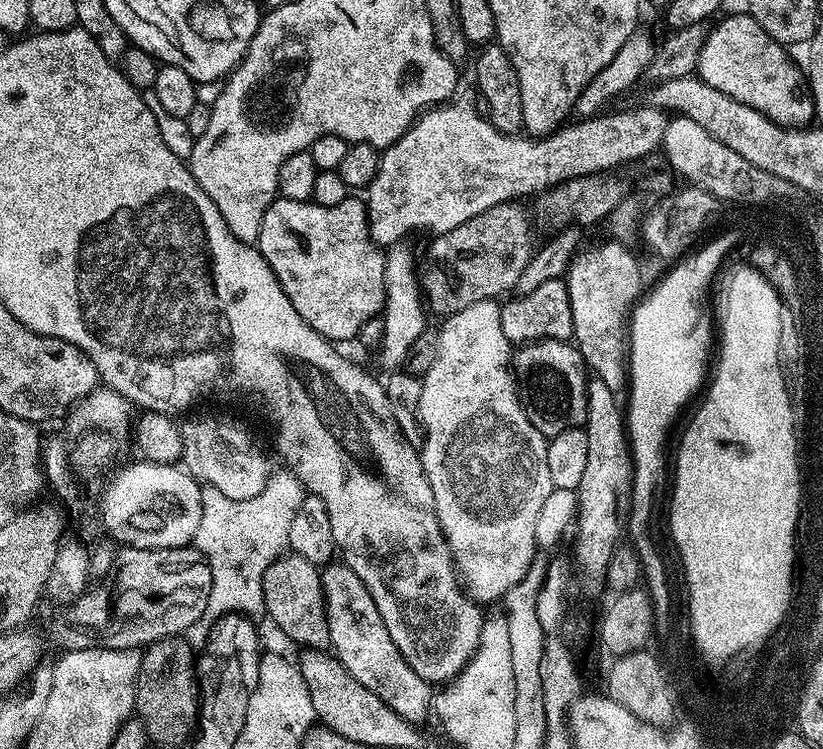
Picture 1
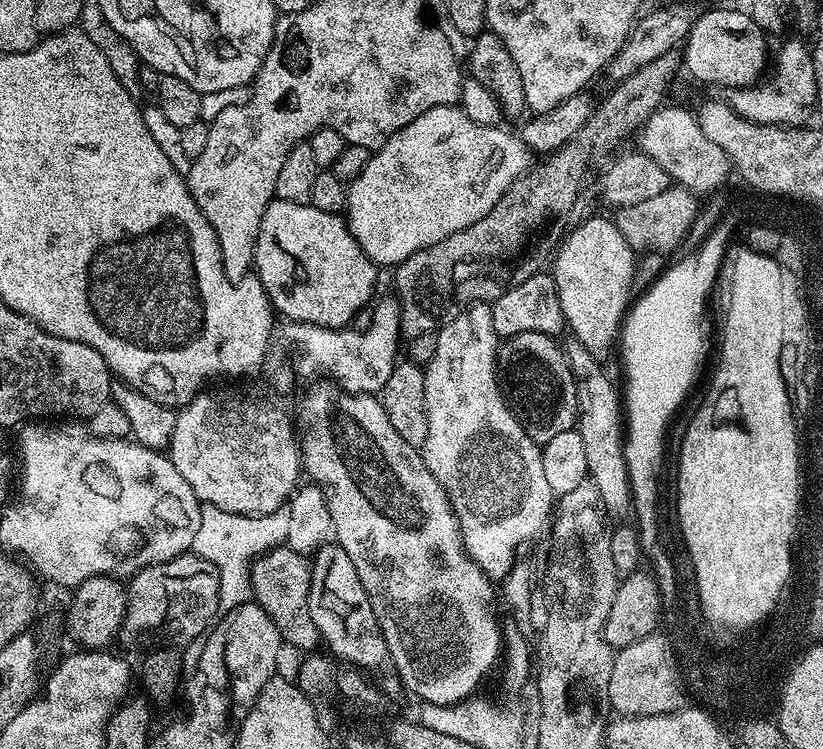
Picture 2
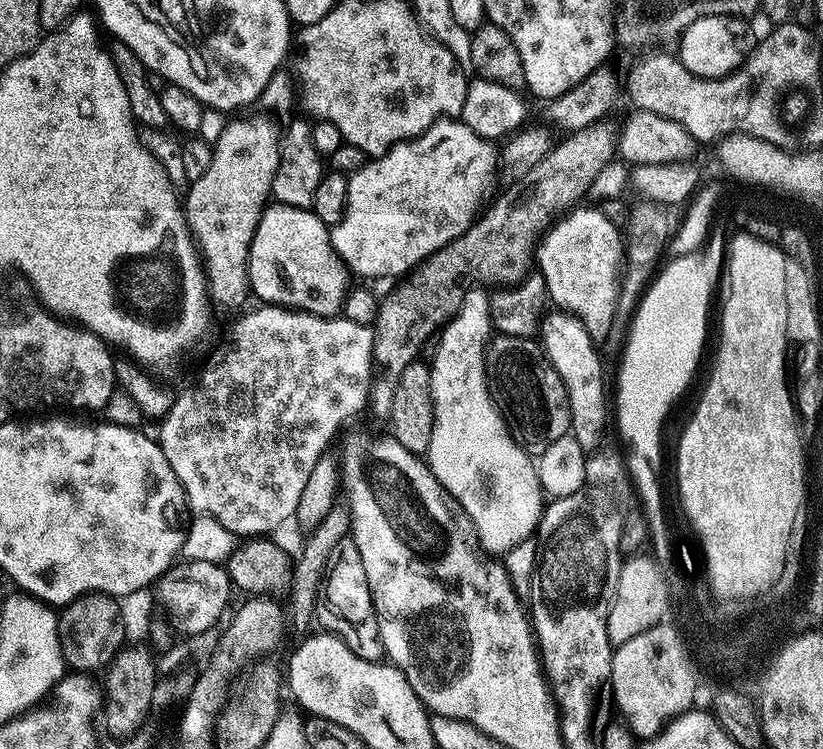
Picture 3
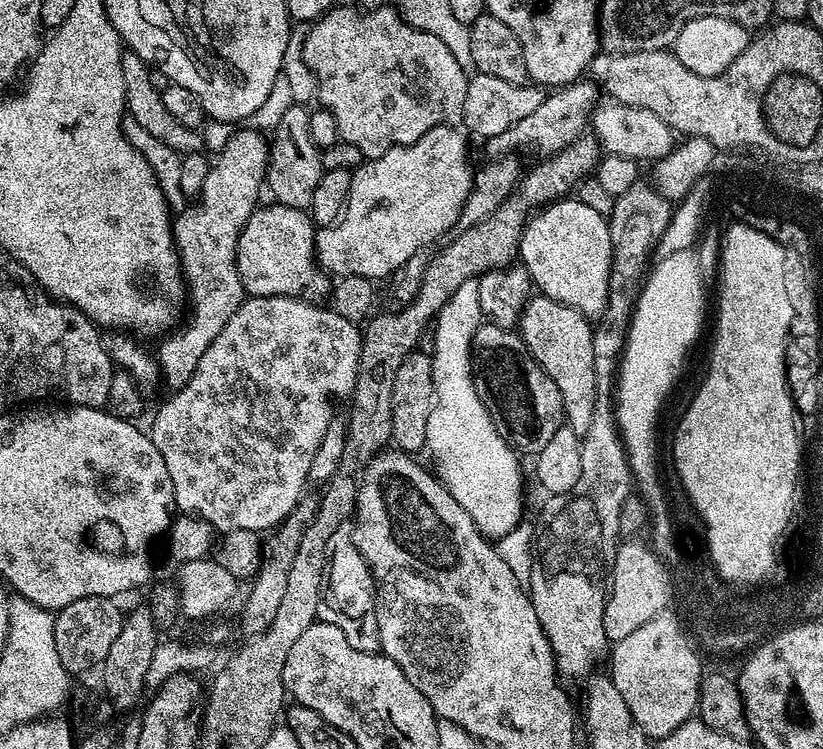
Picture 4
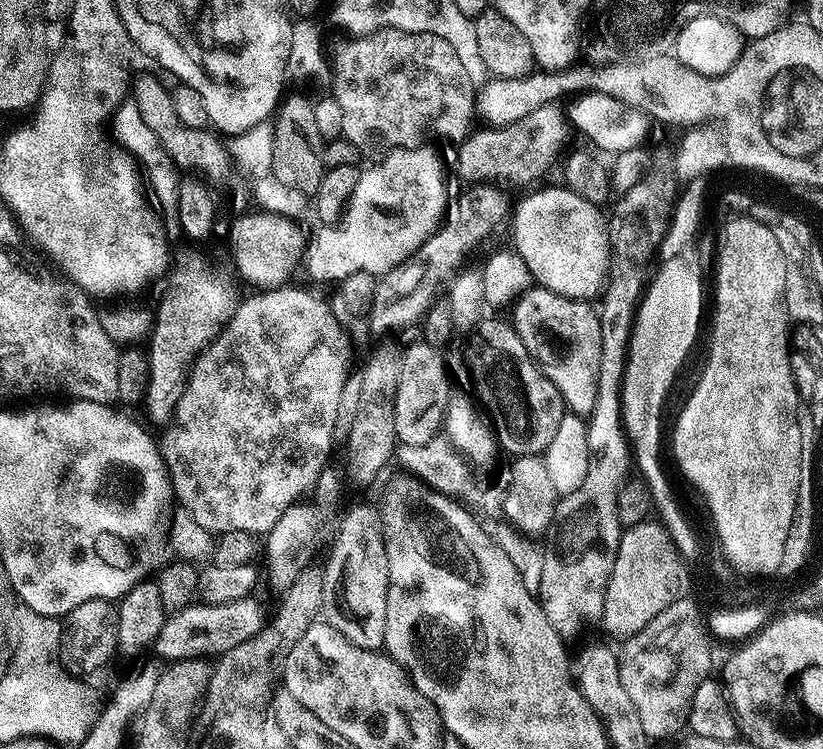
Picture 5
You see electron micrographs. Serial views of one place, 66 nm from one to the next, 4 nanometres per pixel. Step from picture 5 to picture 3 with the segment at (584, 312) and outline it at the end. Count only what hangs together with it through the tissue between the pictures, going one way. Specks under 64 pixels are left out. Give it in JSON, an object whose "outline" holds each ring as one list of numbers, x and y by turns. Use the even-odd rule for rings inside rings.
{"outline":[[552,310,540,321,538,329,538,343,544,349,544,355,554,366,554,370,562,378,566,386,566,394,570,402,570,414,572,415,571,435,586,450,596,450,600,444,600,435,604,427,610,424,610,388,604,385,604,364,600,361,600,352,597,341,590,338,590,334,577,316,563,310]]}

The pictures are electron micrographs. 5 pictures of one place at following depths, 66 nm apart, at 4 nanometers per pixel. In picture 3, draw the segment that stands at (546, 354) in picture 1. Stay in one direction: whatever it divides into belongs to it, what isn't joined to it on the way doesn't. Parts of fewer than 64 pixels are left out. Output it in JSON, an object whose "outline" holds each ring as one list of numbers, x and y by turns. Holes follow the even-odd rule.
{"outline":[[493,335,484,350,484,374,500,417,525,452,542,453,550,442,569,435,572,415,566,386,535,339]]}

